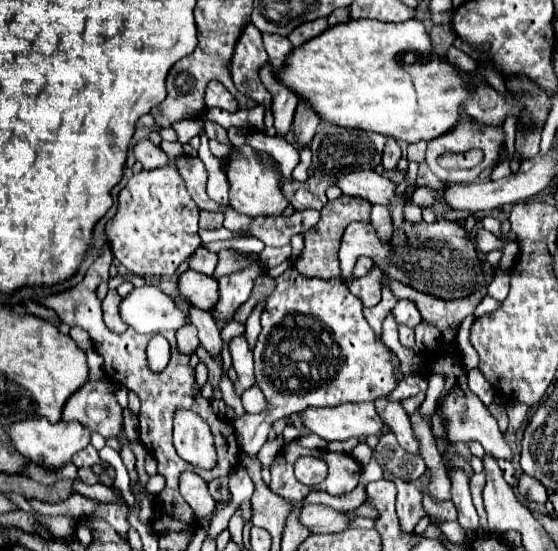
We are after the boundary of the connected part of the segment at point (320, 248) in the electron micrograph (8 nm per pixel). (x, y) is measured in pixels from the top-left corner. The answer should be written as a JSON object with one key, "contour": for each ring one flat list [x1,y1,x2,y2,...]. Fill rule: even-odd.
{"contour":[[337,198,327,202,327,206,323,206,321,210,321,220,305,232,305,246,295,262,295,268,307,276,307,278,333,278,339,276,339,260,337,260,337,252,339,252,339,244,341,244,341,236,345,232,345,228,351,222,365,222,371,224,371,204,363,202,361,198]]}

